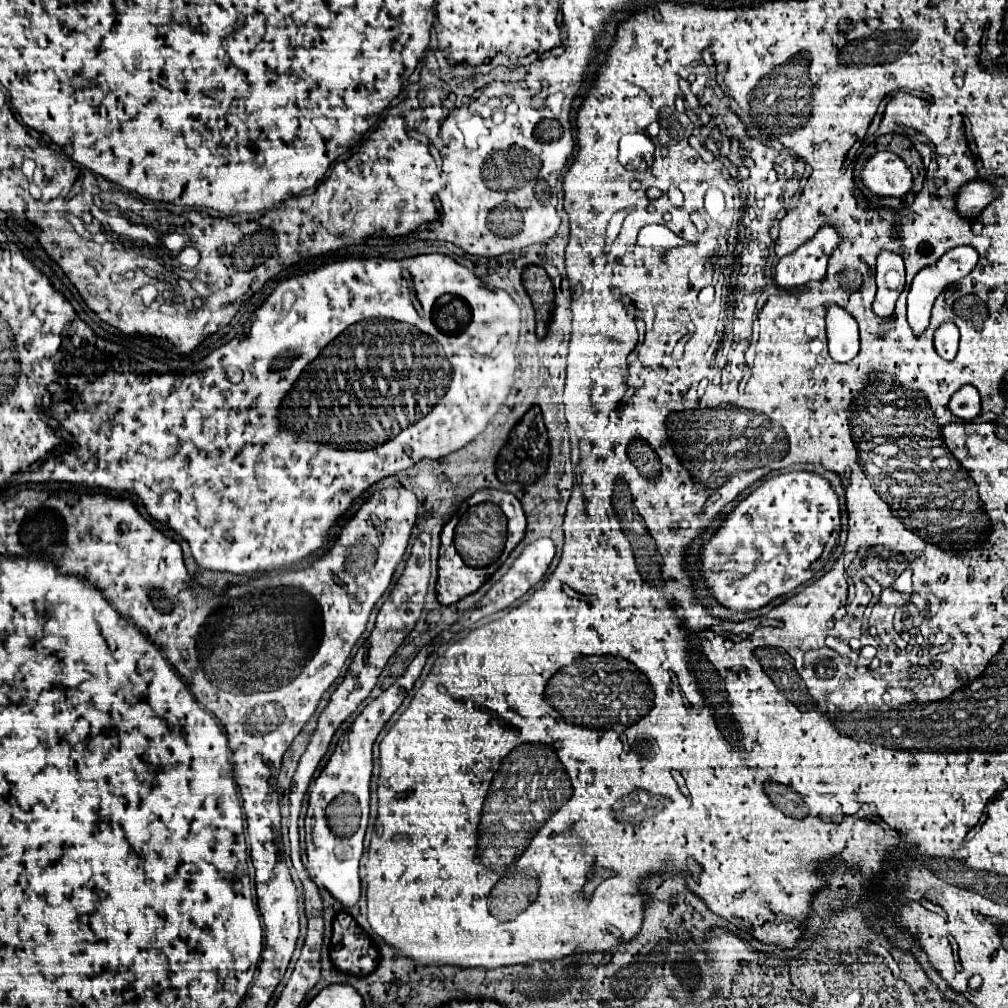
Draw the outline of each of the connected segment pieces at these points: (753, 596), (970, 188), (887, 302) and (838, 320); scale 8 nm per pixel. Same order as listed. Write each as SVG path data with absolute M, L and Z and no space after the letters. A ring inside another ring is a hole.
M799 471L765 479L701 547L705 587L719 605L731 611L761 609L813 577L809 567L821 557L839 521L837 495L823 477Z
M975 179L963 187L959 187L955 211L961 217L975 219L995 197L999 197L999 189L993 189L991 183Z
M883 251L877 257L877 295L873 301L873 313L879 317L893 315L895 301L905 287L903 257Z
M830 304L825 317L830 356L837 362L851 361L859 353L859 327L855 317L836 304Z

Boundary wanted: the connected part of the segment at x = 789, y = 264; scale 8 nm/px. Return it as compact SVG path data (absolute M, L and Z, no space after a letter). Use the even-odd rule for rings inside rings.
M821 227L813 239L779 259L775 267L777 285L791 289L811 280L822 279L826 274L829 255L837 247L837 243L837 231L833 227Z

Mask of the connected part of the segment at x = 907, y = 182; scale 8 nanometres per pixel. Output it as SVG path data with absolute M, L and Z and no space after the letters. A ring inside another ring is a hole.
M875 153L865 169L863 183L879 197L903 197L913 189L913 175L895 153Z

